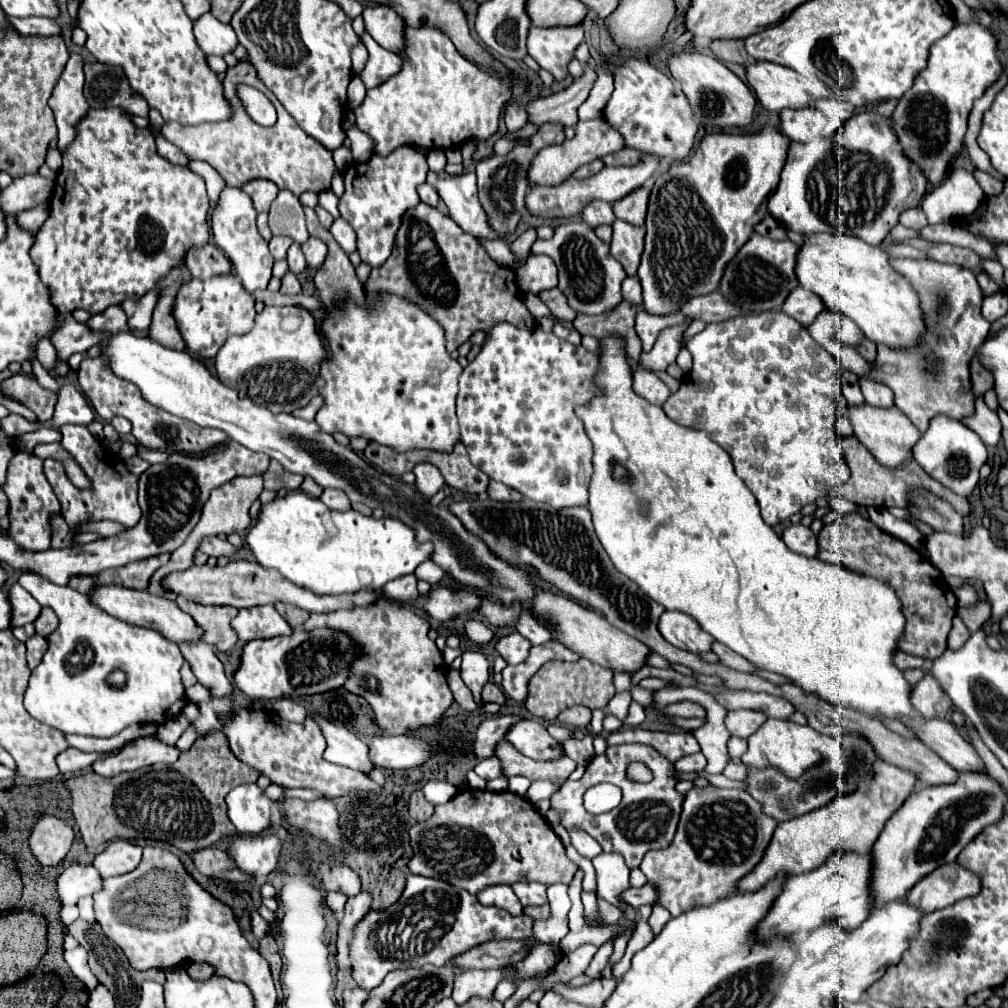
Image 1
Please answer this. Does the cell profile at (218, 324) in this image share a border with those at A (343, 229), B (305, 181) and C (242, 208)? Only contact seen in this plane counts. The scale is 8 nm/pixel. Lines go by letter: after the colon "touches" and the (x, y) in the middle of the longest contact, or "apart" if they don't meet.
A: apart
B: apart
C: touches (241, 282)

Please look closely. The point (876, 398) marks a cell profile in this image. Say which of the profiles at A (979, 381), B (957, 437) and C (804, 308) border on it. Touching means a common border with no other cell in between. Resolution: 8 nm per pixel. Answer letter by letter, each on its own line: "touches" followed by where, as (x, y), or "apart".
A: apart
B: apart
C: apart

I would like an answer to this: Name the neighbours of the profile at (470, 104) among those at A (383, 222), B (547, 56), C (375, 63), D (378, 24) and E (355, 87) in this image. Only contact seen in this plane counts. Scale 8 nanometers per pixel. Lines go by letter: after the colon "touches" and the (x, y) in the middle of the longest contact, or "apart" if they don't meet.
A: touches (395, 149)
B: apart
C: touches (390, 75)
D: touches (403, 39)
E: touches (362, 101)

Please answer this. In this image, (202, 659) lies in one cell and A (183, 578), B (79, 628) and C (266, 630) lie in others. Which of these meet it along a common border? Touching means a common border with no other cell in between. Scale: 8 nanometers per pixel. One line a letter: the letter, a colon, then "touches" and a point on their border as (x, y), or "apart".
A: apart
B: touches (181, 652)
C: apart

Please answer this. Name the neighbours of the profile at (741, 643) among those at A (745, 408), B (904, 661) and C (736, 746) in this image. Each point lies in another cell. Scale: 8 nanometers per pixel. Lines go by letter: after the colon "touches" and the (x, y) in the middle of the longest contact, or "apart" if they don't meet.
A: touches (729, 457)
B: touches (894, 663)
C: apart

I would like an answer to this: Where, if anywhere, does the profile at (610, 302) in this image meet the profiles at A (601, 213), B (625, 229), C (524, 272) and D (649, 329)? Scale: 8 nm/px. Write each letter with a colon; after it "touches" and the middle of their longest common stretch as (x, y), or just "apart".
A: touches (586, 223)
B: touches (617, 260)
C: touches (552, 262)
D: apart

